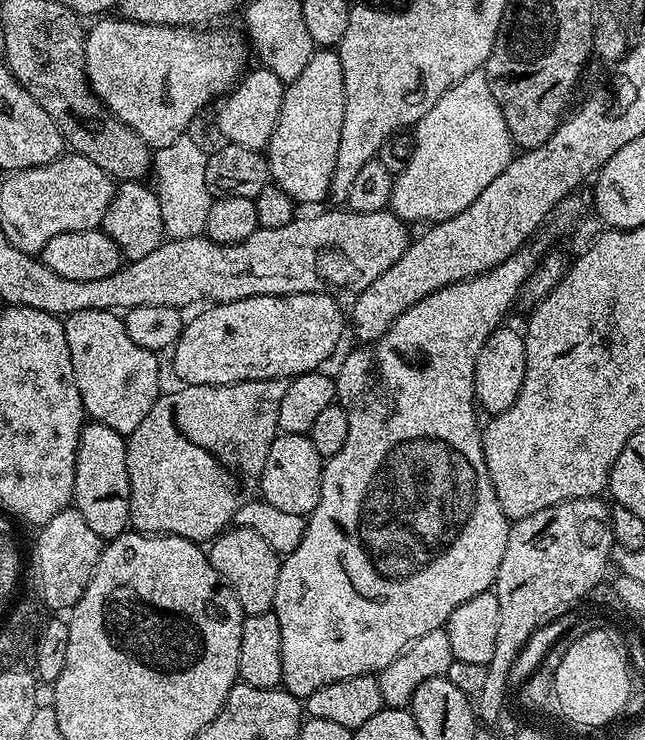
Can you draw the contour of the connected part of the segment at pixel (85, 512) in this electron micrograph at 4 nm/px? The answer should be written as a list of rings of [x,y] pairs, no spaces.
[[[95,422],[85,423],[78,438],[76,451],[76,473],[72,498],[74,507],[90,525],[90,530],[98,534],[101,541],[113,540],[115,536],[130,528],[130,474],[126,470],[125,437],[110,430],[110,426]]]

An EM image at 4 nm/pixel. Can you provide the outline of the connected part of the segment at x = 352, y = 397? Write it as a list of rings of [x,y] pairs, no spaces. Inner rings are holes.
[[[525,246],[514,253],[506,262],[486,270],[482,274],[472,276],[462,282],[454,282],[426,298],[422,298],[410,310],[406,310],[382,334],[382,338],[356,346],[352,353],[340,364],[340,373],[335,373],[336,400],[346,410],[346,418],[350,418],[350,434],[346,434],[346,443],[338,454],[327,457],[322,470],[322,494],[318,498],[318,506],[306,517],[308,525],[304,531],[302,542],[289,556],[280,561],[278,586],[274,590],[274,611],[278,618],[278,626],[282,626],[282,678],[280,683],[285,692],[297,698],[307,698],[314,690],[322,690],[322,686],[330,686],[334,682],[342,682],[355,676],[378,674],[398,654],[402,654],[422,634],[430,634],[430,630],[438,630],[447,625],[450,614],[462,606],[462,602],[470,602],[478,594],[489,591],[495,585],[498,566],[502,566],[502,554],[506,554],[508,516],[498,506],[498,494],[492,485],[492,479],[486,468],[486,458],[482,450],[482,428],[476,425],[478,401],[476,398],[476,363],[478,354],[490,338],[490,334],[505,323],[504,315],[512,308],[516,299],[521,299],[524,284],[536,268],[538,255],[532,246]]]

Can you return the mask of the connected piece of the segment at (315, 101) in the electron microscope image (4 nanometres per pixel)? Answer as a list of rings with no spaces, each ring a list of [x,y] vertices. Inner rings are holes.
[[[320,48],[310,62],[306,62],[306,70],[302,70],[298,78],[287,81],[282,110],[266,149],[271,179],[279,188],[286,190],[297,205],[320,204],[329,199],[345,110],[340,53],[331,48]]]

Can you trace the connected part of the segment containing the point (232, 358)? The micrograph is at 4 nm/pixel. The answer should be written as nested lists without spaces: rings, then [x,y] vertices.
[[[307,292],[306,294],[294,294],[293,296],[251,296],[245,300],[235,300],[225,304],[213,303],[205,312],[200,312],[196,317],[185,323],[183,332],[171,349],[172,368],[176,371],[177,381],[184,384],[237,384],[243,380],[288,380],[293,376],[300,376],[303,372],[315,372],[321,367],[323,360],[332,356],[332,351],[340,344],[340,339],[346,332],[346,312],[340,309],[340,304],[335,295],[326,292]]]

